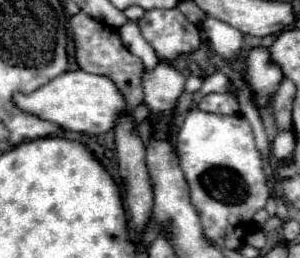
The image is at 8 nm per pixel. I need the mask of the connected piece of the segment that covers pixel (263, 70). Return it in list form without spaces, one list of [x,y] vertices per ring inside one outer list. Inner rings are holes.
[[[253,48],[247,54],[247,76],[245,82],[255,90],[259,104],[265,104],[283,80],[281,68],[271,60],[267,48]]]

